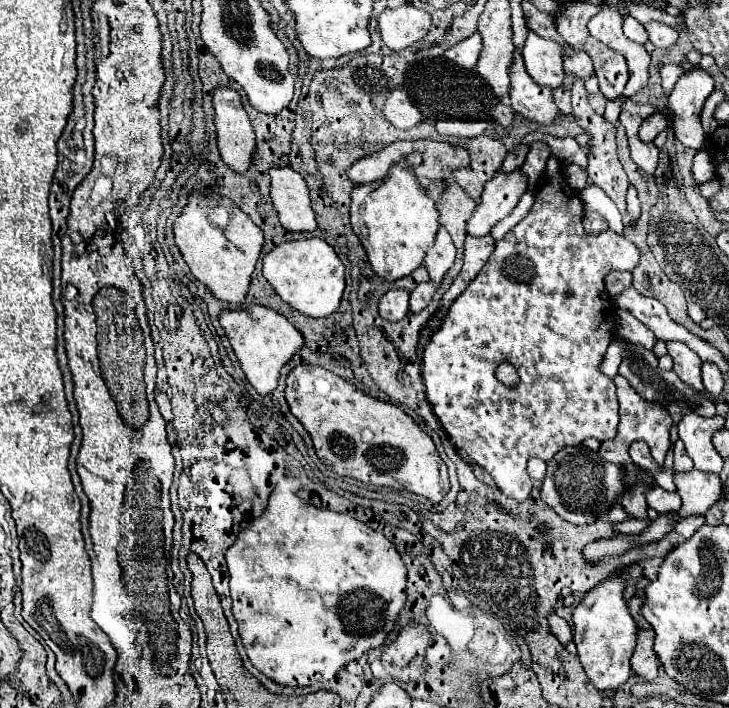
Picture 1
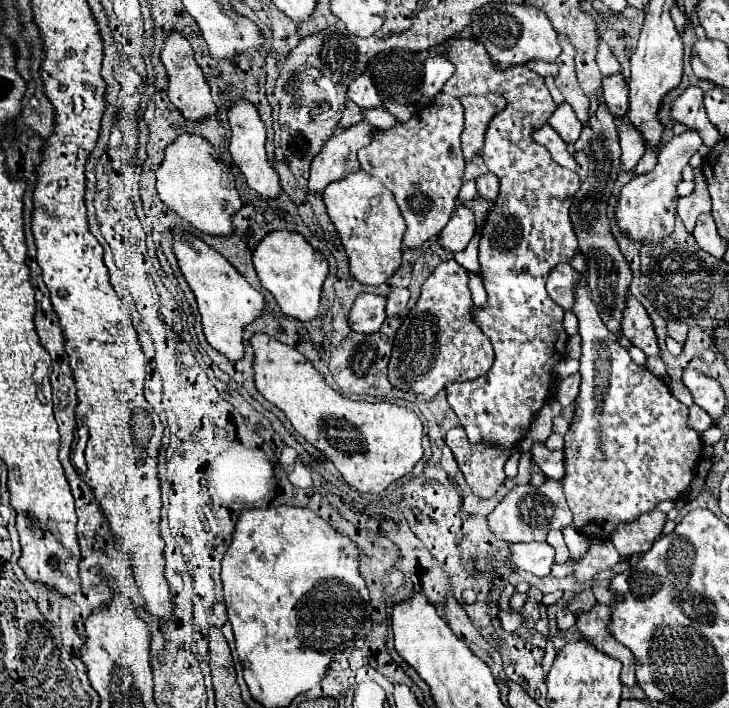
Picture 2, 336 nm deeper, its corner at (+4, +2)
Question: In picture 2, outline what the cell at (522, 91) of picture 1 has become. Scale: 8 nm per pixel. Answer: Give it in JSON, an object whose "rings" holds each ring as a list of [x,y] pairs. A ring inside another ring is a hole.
{"rings":[[[567,103],[557,105],[557,109],[547,119],[547,123],[561,135],[561,139],[565,143],[575,143],[581,135],[581,129],[583,129],[581,121],[575,117],[573,109]]]}

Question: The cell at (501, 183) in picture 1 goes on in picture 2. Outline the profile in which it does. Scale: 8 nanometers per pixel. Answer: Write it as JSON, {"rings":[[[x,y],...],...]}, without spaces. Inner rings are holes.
{"rings":[[[461,205],[453,211],[449,223],[439,233],[439,241],[447,251],[457,253],[457,251],[463,251],[469,245],[475,229],[477,229],[477,225],[475,225],[473,211],[465,205]]]}

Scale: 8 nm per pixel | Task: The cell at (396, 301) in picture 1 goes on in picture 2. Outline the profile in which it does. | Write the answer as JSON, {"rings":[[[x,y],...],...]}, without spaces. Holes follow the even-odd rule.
{"rings":[[[361,293],[351,309],[351,329],[357,333],[375,333],[385,321],[385,297]]]}

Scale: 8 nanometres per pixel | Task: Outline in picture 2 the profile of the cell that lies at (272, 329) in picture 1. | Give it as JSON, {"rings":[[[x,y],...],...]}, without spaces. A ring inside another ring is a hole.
{"rings":[[[175,229],[175,235],[177,237],[175,237],[173,251],[181,267],[181,273],[185,275],[189,287],[195,293],[207,343],[231,363],[241,361],[245,357],[243,329],[263,315],[267,307],[263,295],[255,291],[221,253],[207,247],[203,241],[185,235],[181,229]]]}

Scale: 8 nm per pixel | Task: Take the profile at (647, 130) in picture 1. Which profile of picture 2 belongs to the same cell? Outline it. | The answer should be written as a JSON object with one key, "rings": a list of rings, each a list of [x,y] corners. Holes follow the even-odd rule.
{"rings":[[[627,127],[627,129],[619,131],[619,139],[621,139],[621,151],[623,151],[621,165],[623,165],[623,169],[631,171],[631,169],[635,169],[637,161],[645,153],[643,135],[639,135],[639,131],[635,131],[633,127]]]}

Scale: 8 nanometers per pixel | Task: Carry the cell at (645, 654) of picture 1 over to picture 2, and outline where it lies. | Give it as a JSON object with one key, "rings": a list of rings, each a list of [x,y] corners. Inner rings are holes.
{"rings":[[[595,605],[589,613],[579,613],[577,615],[577,629],[581,631],[581,635],[585,639],[589,639],[597,649],[601,649],[603,653],[607,653],[609,657],[615,657],[623,663],[623,671],[621,671],[621,683],[623,685],[637,685],[635,679],[635,659],[631,655],[631,651],[627,647],[623,647],[609,631],[609,617],[611,617],[611,609],[607,605]]]}

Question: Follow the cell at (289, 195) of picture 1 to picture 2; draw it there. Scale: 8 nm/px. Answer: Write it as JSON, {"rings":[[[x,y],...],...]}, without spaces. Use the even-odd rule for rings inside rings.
{"rings":[[[237,99],[227,115],[229,115],[229,125],[231,125],[231,145],[229,145],[229,151],[231,151],[231,157],[233,157],[233,163],[241,169],[241,173],[245,175],[247,185],[251,189],[255,189],[261,197],[277,199],[283,193],[283,189],[279,185],[279,175],[277,175],[275,167],[267,161],[267,153],[265,153],[265,125],[259,119],[257,109],[249,101]]]}

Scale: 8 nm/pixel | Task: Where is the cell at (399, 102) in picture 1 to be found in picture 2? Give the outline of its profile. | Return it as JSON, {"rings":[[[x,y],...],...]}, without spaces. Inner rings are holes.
{"rings":[[[359,75],[351,85],[349,85],[349,91],[347,91],[347,97],[351,101],[355,101],[361,109],[375,109],[375,107],[383,107],[383,101],[381,97],[377,95],[377,89],[371,81],[369,75]]]}

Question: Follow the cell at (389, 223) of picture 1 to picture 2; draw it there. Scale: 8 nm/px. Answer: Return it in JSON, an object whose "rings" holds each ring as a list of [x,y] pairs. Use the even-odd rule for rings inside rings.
{"rings":[[[357,171],[327,185],[323,201],[349,257],[351,275],[365,285],[381,285],[393,277],[401,267],[403,231],[407,225],[391,191],[387,191],[379,179]]]}

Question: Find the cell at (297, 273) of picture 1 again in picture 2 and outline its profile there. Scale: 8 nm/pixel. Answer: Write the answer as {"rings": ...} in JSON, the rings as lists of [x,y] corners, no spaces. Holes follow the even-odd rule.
{"rings":[[[271,231],[253,251],[253,265],[255,265],[255,271],[257,271],[263,287],[277,299],[277,303],[285,315],[295,317],[299,321],[309,321],[309,319],[317,317],[321,289],[329,275],[329,263],[325,259],[325,255],[319,253],[317,249],[313,249],[311,243],[303,235],[299,235],[295,231]]]}

